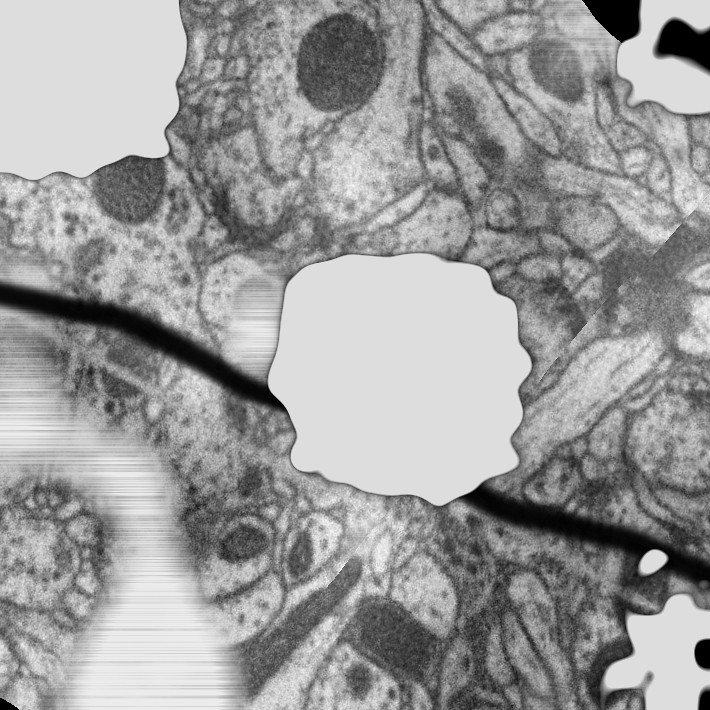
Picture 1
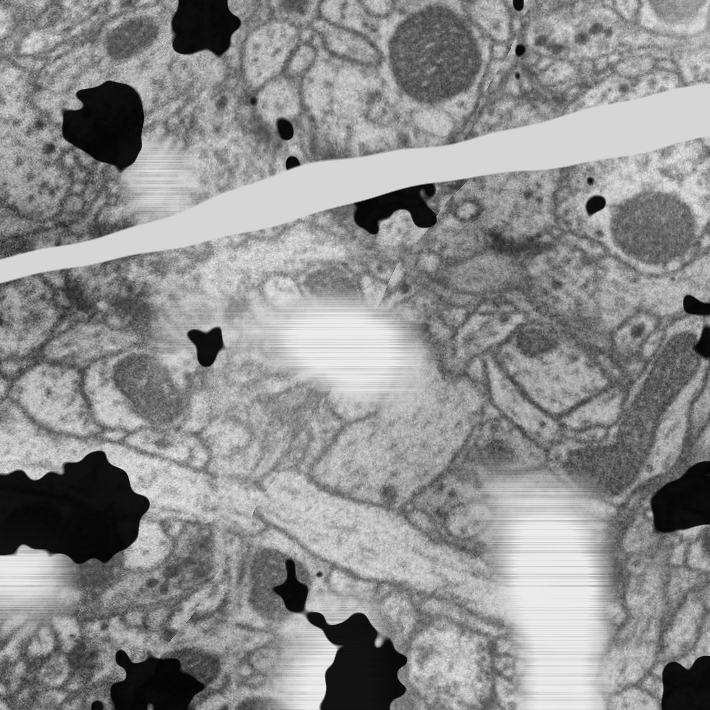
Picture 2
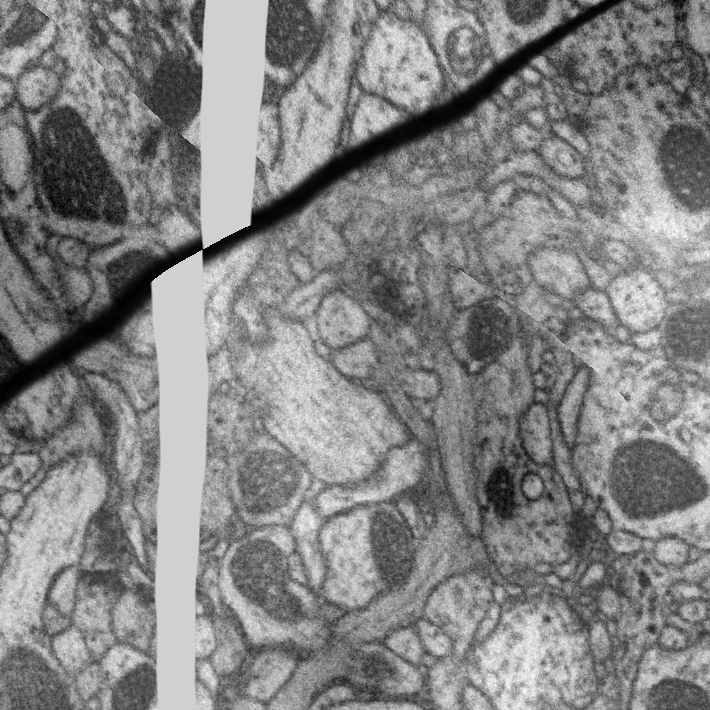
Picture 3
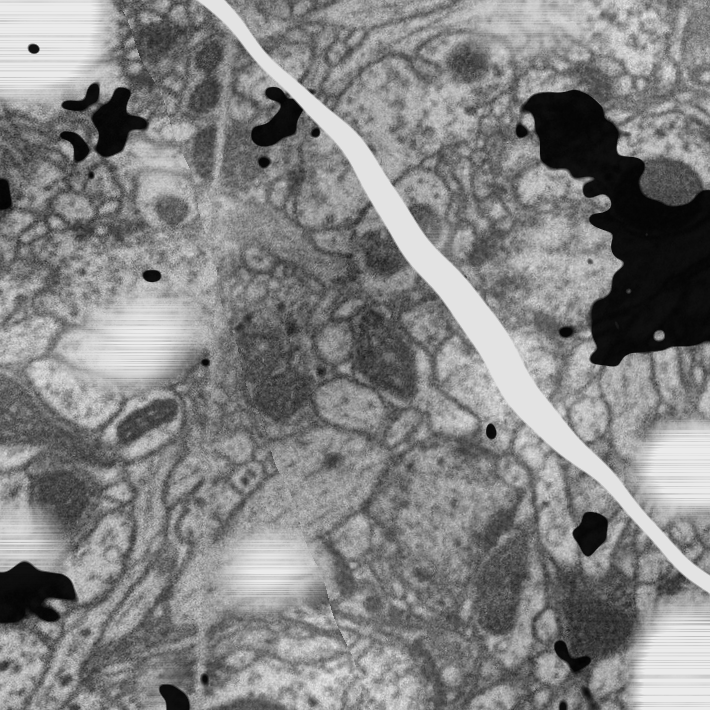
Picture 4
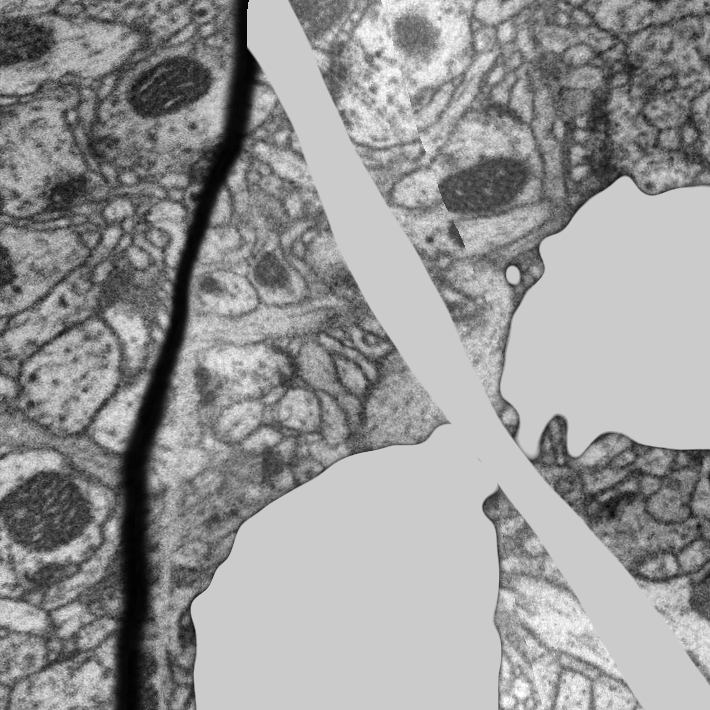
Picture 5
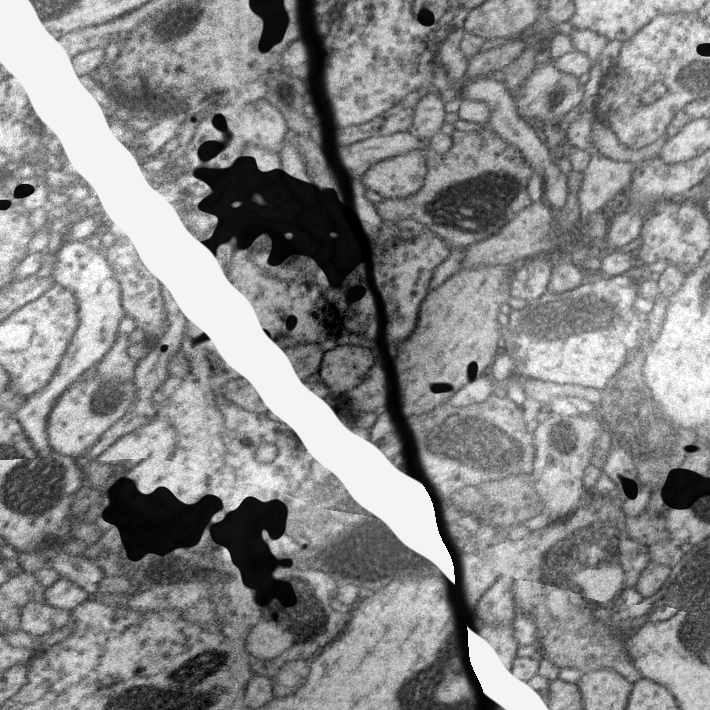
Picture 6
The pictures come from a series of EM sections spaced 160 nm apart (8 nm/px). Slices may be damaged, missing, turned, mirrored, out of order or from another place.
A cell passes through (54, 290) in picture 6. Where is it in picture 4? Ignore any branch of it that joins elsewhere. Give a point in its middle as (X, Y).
(87, 400)

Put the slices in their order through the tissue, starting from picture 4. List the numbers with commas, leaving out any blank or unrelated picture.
4, 1, 2, 3, 5, 6

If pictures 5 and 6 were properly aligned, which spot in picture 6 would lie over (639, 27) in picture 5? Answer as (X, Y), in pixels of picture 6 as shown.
(633, 38)

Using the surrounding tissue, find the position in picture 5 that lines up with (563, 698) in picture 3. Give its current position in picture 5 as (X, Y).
(675, 106)

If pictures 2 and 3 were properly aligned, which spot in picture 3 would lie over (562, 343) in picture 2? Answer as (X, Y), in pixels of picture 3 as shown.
(394, 553)

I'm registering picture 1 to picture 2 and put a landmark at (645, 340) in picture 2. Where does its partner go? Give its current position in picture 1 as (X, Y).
(428, 126)

